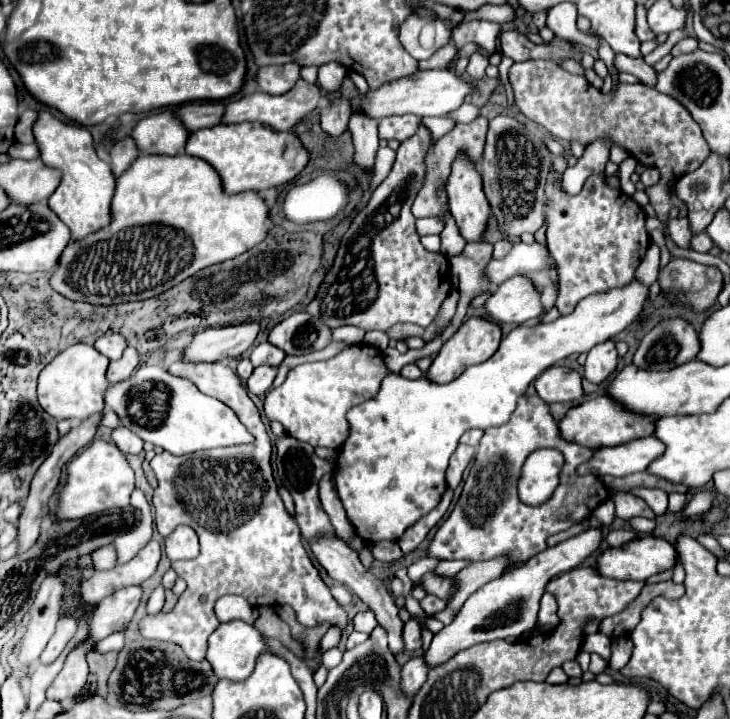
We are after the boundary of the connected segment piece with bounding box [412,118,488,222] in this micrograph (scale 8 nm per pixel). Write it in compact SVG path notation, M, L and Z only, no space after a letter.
M476 118L470 124L456 124L454 130L450 130L448 134L444 134L440 140L432 142L428 154L424 156L424 166L426 166L426 174L422 180L422 188L416 194L412 212L416 218L422 216L436 216L438 220L446 222L446 212L448 212L448 194L446 194L446 184L448 184L448 176L452 170L452 164L456 160L456 156L464 154L468 156L468 160L478 162L482 152L484 152L484 140L486 140L486 132L488 132L488 118Z

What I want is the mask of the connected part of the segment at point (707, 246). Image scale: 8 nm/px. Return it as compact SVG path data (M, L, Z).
M700 234L700 236L692 238L692 248L698 252L710 252L714 248L714 242L708 234Z

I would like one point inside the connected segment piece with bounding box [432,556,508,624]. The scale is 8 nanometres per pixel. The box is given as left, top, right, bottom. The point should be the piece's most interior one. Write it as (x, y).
(470, 578)

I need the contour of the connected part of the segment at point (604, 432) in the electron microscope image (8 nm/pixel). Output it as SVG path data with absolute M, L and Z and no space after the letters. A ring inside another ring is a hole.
M598 396L598 398L586 400L578 406L572 406L564 414L564 418L558 422L558 428L560 428L560 436L564 440L572 440L580 446L596 450L600 446L618 446L618 444L624 444L634 438L650 436L652 424L654 424L654 420L640 420L640 416L628 416L628 412L620 412L620 408L616 408L616 404L612 404L612 400L608 400L608 396Z

